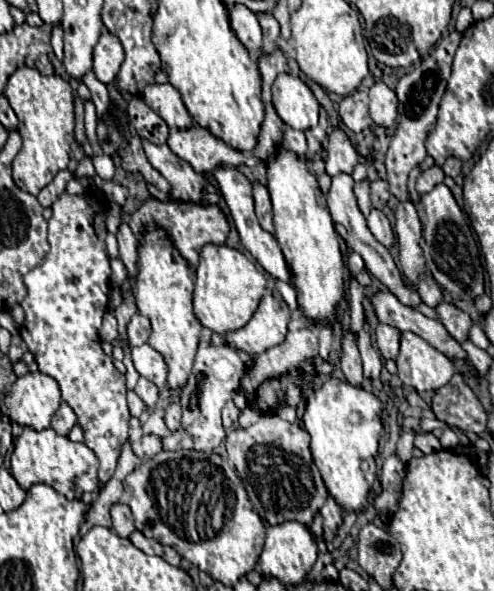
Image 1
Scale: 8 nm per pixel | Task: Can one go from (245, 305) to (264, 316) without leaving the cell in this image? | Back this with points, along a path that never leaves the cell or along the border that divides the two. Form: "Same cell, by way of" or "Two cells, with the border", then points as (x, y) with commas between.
Two cells, with the border (221, 334), (244, 327), (257, 310), (267, 289)

